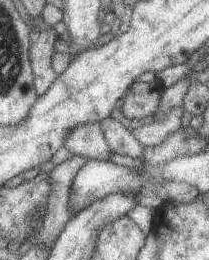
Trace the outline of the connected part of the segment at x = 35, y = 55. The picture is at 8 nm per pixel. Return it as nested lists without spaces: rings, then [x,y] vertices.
[[[40,19],[35,22],[38,31],[32,28],[30,39],[30,63],[31,71],[34,73],[35,92],[42,94],[57,77],[56,69],[52,69],[51,55],[55,52],[54,41],[57,37],[53,27],[44,24]]]

